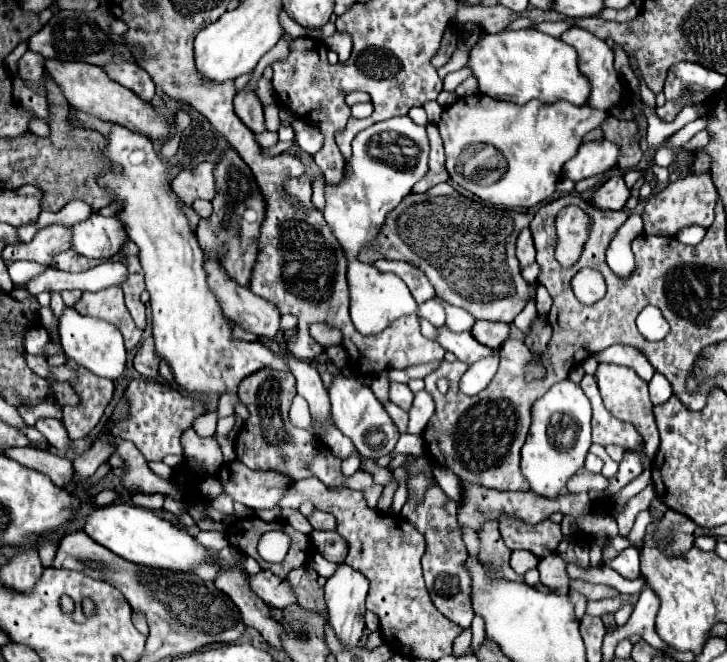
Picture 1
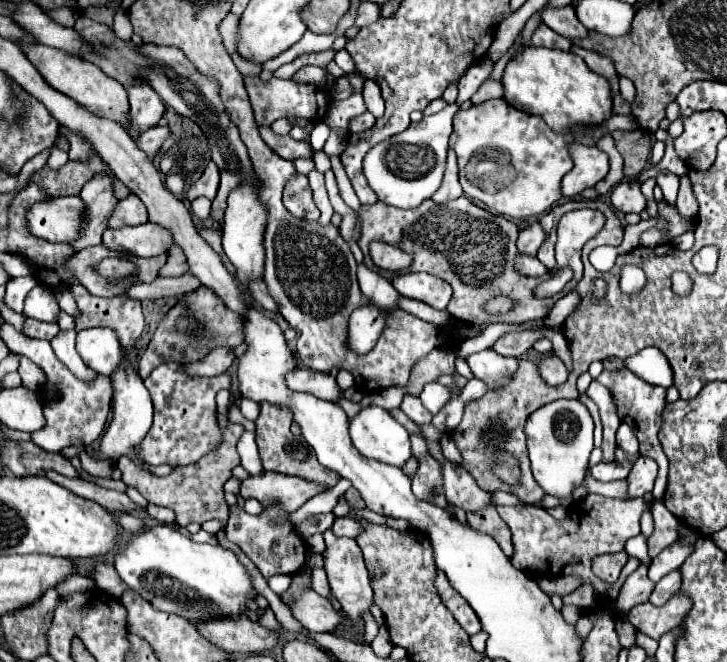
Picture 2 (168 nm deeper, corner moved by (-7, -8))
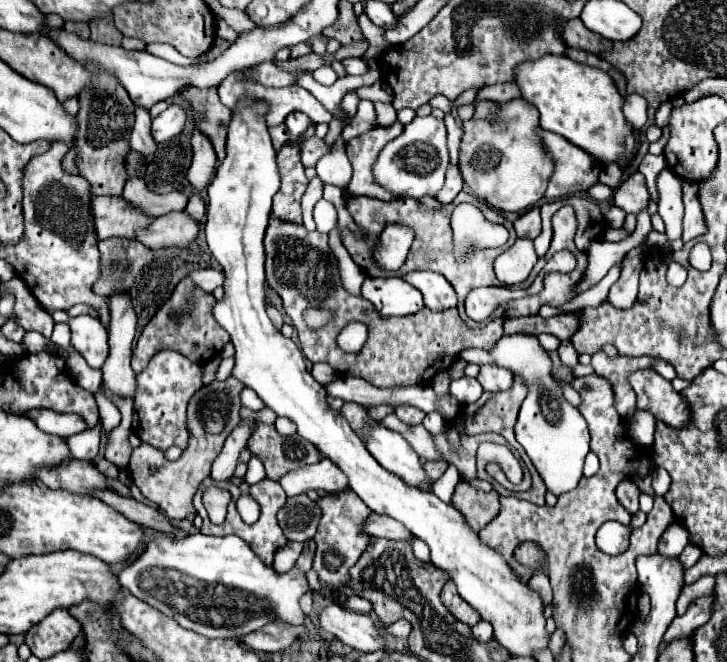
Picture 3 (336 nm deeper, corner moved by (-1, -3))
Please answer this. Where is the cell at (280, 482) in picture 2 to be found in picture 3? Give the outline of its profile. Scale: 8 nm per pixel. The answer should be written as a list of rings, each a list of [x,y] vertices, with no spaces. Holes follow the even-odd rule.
[[[323,457],[315,465],[301,467],[297,471],[287,473],[279,483],[285,489],[287,497],[295,497],[295,495],[307,493],[311,489],[325,491],[325,493],[349,489],[347,475],[337,465],[333,465],[331,459],[327,459],[327,457]]]

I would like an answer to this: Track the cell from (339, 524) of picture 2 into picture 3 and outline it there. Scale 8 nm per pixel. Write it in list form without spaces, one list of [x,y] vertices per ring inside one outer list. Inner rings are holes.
[[[373,513],[365,525],[363,531],[373,535],[373,537],[385,537],[385,539],[401,539],[401,541],[411,541],[411,531],[405,529],[401,523],[395,519],[389,519],[389,515],[377,515]]]

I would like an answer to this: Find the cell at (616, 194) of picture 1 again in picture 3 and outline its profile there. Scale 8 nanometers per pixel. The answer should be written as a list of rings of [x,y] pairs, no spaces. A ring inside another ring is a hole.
[[[639,171],[631,173],[613,193],[613,203],[627,213],[633,215],[641,213],[649,205],[649,191],[645,185],[645,177]]]

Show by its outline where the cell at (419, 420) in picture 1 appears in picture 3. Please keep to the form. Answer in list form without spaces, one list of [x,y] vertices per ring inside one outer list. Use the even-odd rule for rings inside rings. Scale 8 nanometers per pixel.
[[[461,377],[451,381],[451,395],[463,405],[475,403],[481,397],[481,393],[483,393],[483,387],[473,377]]]

